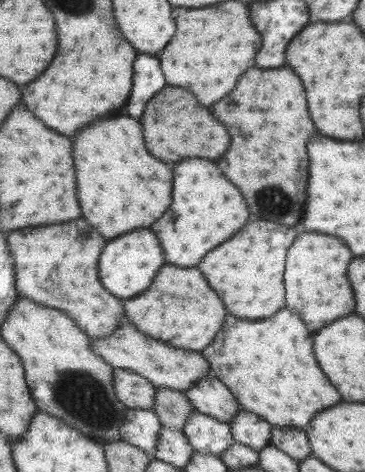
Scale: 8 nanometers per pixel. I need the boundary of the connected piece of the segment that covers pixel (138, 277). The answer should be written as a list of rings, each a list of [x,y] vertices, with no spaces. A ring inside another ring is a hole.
[[[134,229],[106,243],[106,251],[102,251],[100,280],[108,292],[125,301],[152,286],[150,283],[153,283],[154,275],[157,275],[162,263],[164,263],[164,251],[156,235],[150,229]]]

